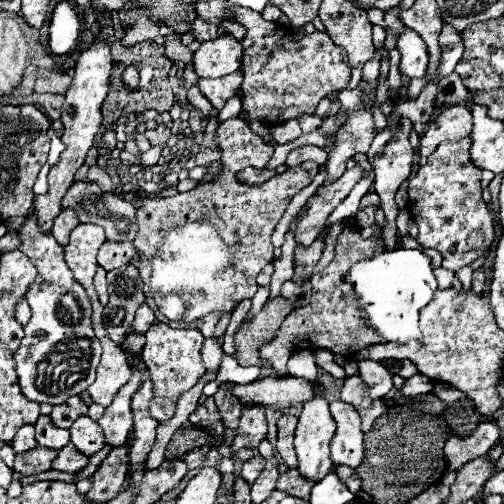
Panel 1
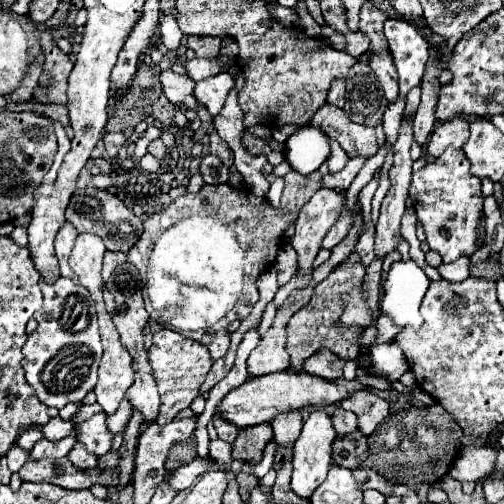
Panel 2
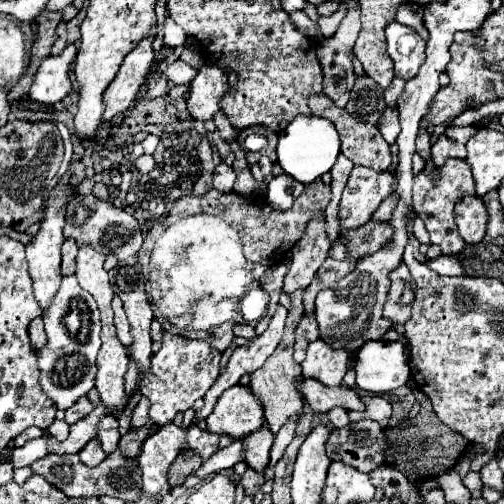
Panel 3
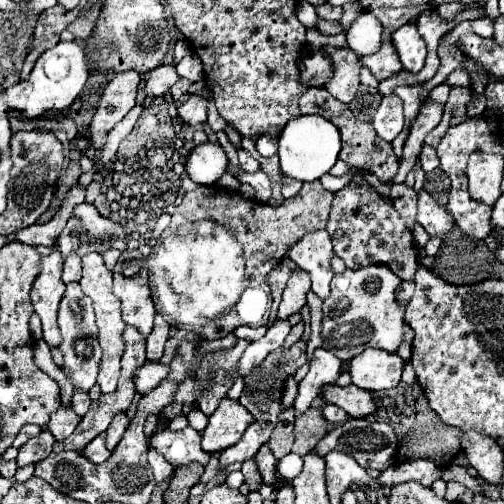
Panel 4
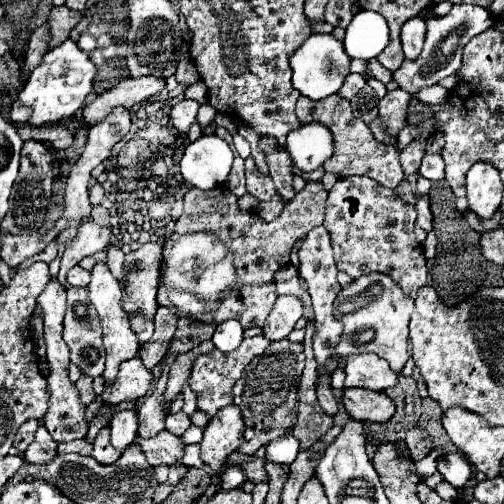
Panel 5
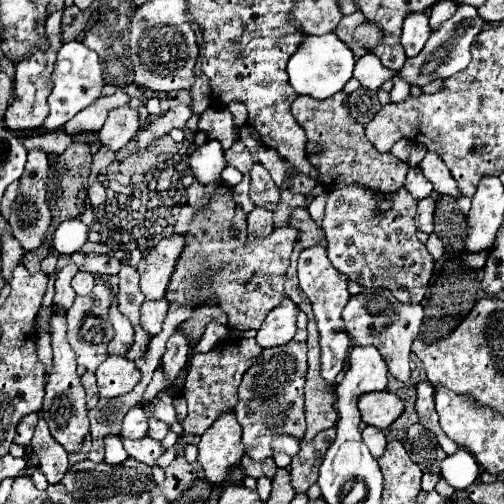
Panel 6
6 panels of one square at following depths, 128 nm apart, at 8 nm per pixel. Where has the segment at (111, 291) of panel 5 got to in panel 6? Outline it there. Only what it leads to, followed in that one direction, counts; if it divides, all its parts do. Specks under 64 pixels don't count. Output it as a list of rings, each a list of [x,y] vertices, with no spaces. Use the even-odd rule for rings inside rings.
[[[112,292],[112,304],[108,308],[108,318],[114,328],[114,338],[108,346],[108,354],[110,356],[126,356],[128,348],[132,348],[134,328],[132,328],[130,320],[116,308],[116,294],[114,292]]]

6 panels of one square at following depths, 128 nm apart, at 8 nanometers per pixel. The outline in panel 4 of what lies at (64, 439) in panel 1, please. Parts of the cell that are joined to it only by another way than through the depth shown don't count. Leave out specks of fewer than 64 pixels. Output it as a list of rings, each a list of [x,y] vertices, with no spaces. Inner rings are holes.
[[[60,408],[58,412],[54,412],[54,414],[50,416],[48,430],[54,434],[56,440],[64,440],[64,438],[68,438],[68,436],[76,430],[78,422],[80,422],[80,416],[76,416],[76,414],[72,412],[72,408],[70,408],[70,410]]]

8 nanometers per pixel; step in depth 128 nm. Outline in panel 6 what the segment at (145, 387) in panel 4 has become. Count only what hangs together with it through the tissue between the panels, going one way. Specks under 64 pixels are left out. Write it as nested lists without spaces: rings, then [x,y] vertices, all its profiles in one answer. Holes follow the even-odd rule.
[[[110,356],[98,366],[96,378],[100,398],[118,398],[132,392],[132,388],[140,382],[140,370],[126,358]]]

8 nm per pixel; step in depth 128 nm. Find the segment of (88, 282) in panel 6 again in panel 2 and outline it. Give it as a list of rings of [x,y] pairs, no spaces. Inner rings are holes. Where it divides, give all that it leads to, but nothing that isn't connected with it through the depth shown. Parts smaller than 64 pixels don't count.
[[[62,224],[62,228],[58,230],[58,236],[56,236],[56,242],[54,242],[54,248],[56,248],[56,258],[60,262],[60,274],[62,276],[68,276],[68,278],[76,278],[72,268],[68,266],[68,256],[72,252],[72,246],[74,246],[74,240],[76,240],[78,232],[76,228],[72,228],[72,224]]]

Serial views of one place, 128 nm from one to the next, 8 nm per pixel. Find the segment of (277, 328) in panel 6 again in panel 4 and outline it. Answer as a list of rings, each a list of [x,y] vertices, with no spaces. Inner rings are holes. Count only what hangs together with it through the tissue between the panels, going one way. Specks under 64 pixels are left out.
[[[296,268],[286,284],[286,290],[282,294],[282,302],[278,308],[278,318],[288,318],[294,312],[300,312],[306,304],[306,292],[310,290],[308,272]]]

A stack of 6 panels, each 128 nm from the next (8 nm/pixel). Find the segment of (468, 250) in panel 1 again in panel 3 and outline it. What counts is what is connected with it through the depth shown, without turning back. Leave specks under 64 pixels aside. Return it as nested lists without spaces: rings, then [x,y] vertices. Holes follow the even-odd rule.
[[[448,158],[444,166],[436,166],[432,168],[432,172],[418,172],[414,174],[414,212],[416,216],[420,216],[426,224],[426,230],[430,234],[430,244],[438,244],[442,248],[442,254],[446,256],[456,256],[464,250],[466,242],[462,240],[458,228],[456,228],[456,204],[464,198],[464,196],[476,196],[474,190],[474,180],[472,180],[472,170],[468,168],[468,160],[460,160],[460,158]]]

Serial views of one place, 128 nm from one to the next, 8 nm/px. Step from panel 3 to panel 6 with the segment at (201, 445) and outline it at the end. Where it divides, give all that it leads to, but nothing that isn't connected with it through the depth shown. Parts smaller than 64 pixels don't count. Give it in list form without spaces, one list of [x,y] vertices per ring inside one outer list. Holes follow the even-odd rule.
[[[144,436],[144,438],[138,438],[138,440],[122,440],[122,442],[124,442],[128,456],[132,456],[132,458],[148,464],[148,466],[156,466],[158,458],[166,452],[162,448],[162,442],[152,440],[150,436]]]

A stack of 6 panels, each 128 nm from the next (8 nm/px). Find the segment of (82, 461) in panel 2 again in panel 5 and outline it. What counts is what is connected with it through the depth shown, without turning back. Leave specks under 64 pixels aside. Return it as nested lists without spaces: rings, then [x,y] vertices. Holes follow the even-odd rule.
[[[108,426],[98,432],[92,446],[94,446],[92,448],[92,458],[98,460],[100,464],[112,464],[120,456],[120,452],[116,448],[112,448],[112,444],[110,444],[110,428]]]

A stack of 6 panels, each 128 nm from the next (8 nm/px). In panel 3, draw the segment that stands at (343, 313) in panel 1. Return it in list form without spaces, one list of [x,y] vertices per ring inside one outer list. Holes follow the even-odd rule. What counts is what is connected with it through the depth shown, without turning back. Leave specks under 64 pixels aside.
[[[304,314],[298,328],[296,328],[296,344],[294,344],[294,360],[300,364],[306,357],[306,348],[310,342],[320,338],[316,314]]]

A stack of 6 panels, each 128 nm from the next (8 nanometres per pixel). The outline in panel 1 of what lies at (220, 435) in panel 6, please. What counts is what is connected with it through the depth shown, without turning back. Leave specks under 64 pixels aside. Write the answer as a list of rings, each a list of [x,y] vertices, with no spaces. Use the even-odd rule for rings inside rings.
[[[294,376],[262,378],[246,386],[234,386],[234,394],[242,400],[242,404],[268,404],[282,410],[310,400],[314,384]]]

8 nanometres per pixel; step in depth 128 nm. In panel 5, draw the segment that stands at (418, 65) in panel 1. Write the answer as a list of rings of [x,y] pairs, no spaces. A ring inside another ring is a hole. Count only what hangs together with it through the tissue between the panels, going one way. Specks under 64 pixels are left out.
[[[410,18],[404,26],[402,26],[402,48],[404,48],[404,56],[406,60],[416,60],[416,56],[420,56],[422,52],[422,44],[424,44],[424,32],[426,32],[426,22],[422,18]]]

